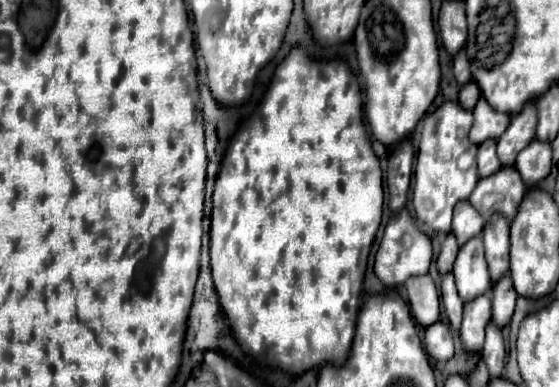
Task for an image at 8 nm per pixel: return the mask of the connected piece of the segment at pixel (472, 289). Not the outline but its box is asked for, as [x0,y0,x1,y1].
[452,236,492,302]

